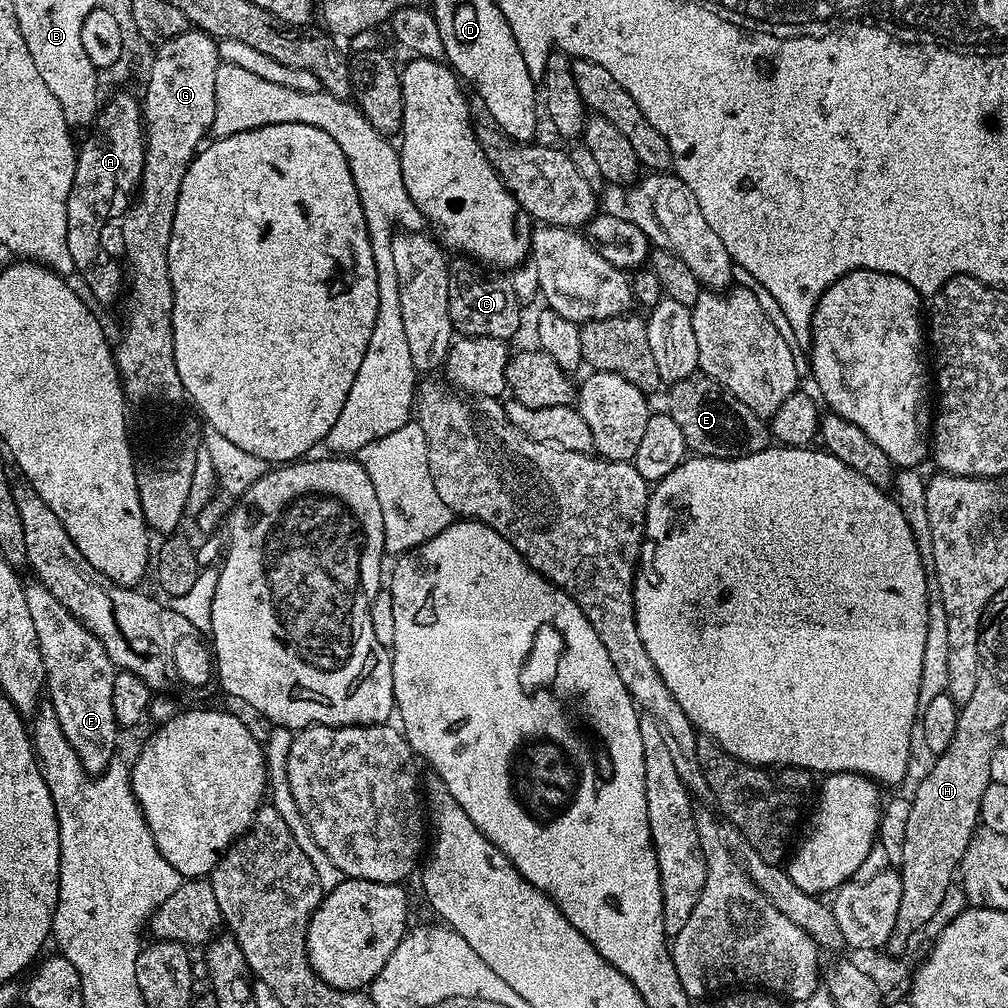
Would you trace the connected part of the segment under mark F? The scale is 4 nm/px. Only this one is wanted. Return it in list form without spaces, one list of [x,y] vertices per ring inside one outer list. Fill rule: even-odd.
[[[25,583],[24,593],[40,643],[46,696],[58,714],[58,722],[62,722],[62,734],[66,734],[66,742],[70,742],[87,772],[102,773],[117,755],[118,725],[112,705],[114,678],[118,669],[107,656],[102,642],[44,584]]]

